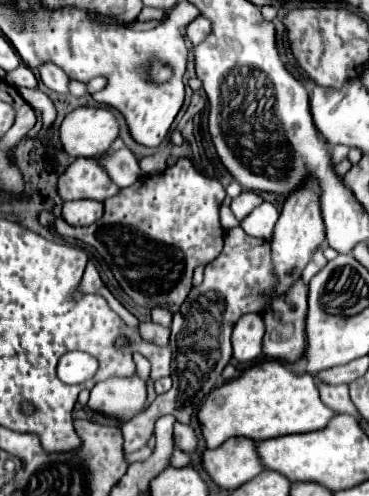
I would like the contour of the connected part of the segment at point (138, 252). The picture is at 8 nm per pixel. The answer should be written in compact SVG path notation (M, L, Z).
M179 159L175 165L167 167L161 175L141 177L135 185L121 189L115 197L105 201L103 217L89 227L71 227L63 219L57 219L53 213L43 211L39 215L39 223L45 227L55 227L55 231L63 237L79 239L87 245L93 245L101 257L105 257L107 265L117 275L123 291L141 307L167 307L179 309L191 291L191 277L197 265L211 263L223 249L223 227L219 223L219 205L225 199L225 189L219 181L201 175L189 159Z

